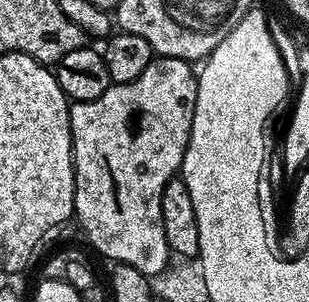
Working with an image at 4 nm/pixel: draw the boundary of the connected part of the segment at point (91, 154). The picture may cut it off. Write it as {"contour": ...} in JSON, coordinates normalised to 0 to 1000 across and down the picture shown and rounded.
{"contour":[[[505,185],[495,189],[492,209],[485,209],[472,225],[472,238],[460,238],[460,252],[447,252],[447,265],[434,265],[430,272],[382,272],[359,281],[343,305],[330,305],[330,318],[317,318],[317,331],[291,331],[288,338],[233,338],[230,348],[223,348],[227,437],[233,440],[233,540],[239,543],[239,675],[246,679],[239,722],[243,732],[259,732],[259,748],[272,758],[272,775],[285,785],[288,808],[298,811],[330,851],[353,854],[353,871],[417,881],[421,887],[447,887],[447,901],[460,901],[482,914],[524,901],[547,874],[550,831],[537,808],[537,755],[524,755],[524,636],[537,636],[537,609],[550,609],[550,596],[583,576],[583,546],[602,517],[605,470],[615,464],[618,444],[618,411],[628,404],[631,325],[641,318],[641,278],[634,275],[638,255],[641,245],[628,228],[625,209],[592,205],[583,192],[521,192]]]}

